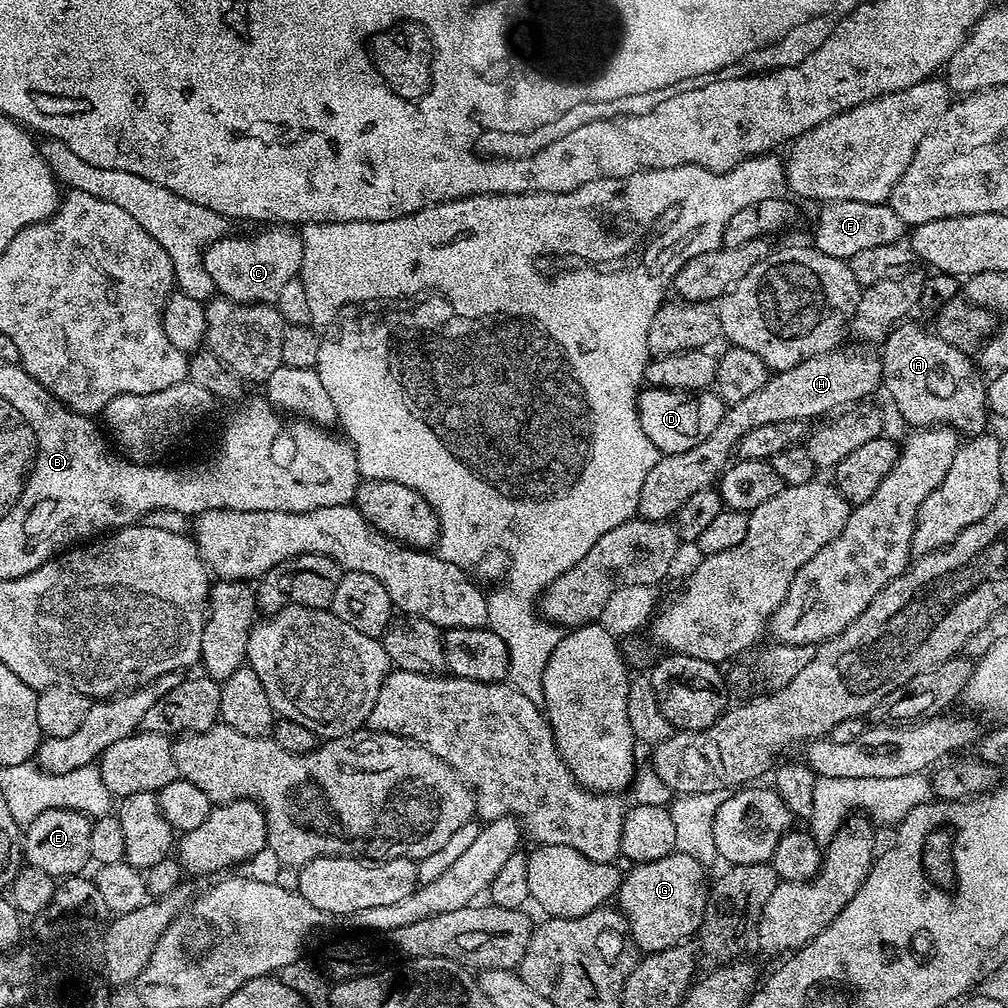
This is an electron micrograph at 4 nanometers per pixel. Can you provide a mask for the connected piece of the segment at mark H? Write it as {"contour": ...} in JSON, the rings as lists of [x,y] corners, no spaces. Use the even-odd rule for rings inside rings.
{"contour":[[[853,345],[832,349],[826,354],[807,359],[806,362],[799,363],[798,366],[794,366],[790,370],[773,373],[760,390],[725,409],[722,421],[718,422],[717,429],[706,438],[705,442],[700,442],[698,446],[683,451],[682,454],[661,455],[660,460],[654,464],[653,469],[650,470],[649,474],[646,474],[646,479],[642,482],[639,515],[646,520],[667,520],[675,517],[680,508],[686,506],[686,502],[690,502],[690,498],[694,498],[694,494],[698,494],[698,490],[711,488],[719,481],[721,474],[733,459],[738,442],[755,427],[764,426],[769,422],[794,420],[806,422],[811,420],[810,418],[820,415],[823,417],[869,399],[868,396],[876,388],[878,390],[883,383],[882,360],[875,351],[868,349],[865,345]]]}

